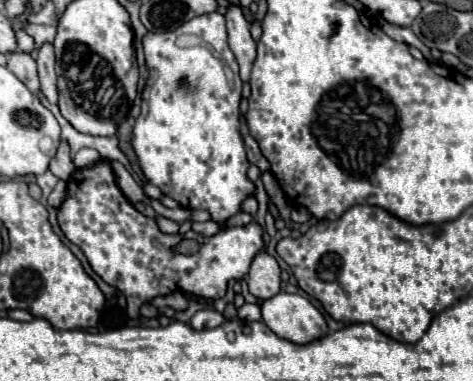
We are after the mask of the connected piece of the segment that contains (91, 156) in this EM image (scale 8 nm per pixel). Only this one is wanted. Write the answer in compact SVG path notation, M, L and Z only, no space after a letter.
M83 149L81 153L75 155L75 165L77 167L87 167L87 165L93 165L97 159L101 159L101 155L97 151L87 151Z

